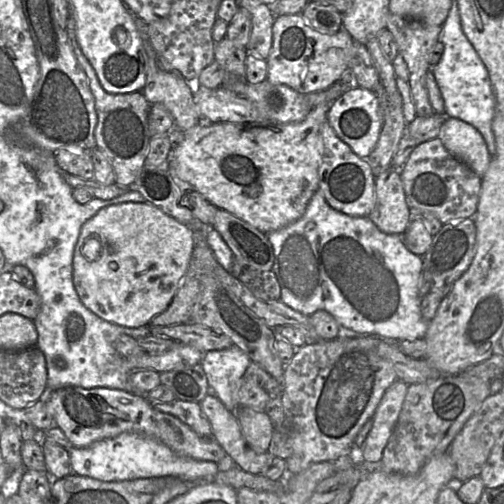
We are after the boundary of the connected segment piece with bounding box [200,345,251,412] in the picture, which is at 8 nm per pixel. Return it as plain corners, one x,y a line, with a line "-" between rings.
235,345
228,349
204,353
200,364
206,374
210,393
229,411
234,412
240,406
242,377
250,363
248,355

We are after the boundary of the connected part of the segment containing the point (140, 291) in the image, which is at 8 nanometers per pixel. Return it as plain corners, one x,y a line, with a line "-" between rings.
124,202
100,209
82,227
73,256
73,283
83,305
108,322
138,328
164,312
185,276
194,233
152,203

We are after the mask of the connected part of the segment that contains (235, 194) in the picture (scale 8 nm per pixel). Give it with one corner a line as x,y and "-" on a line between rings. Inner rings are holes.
322,102
312,107
307,117
299,123
277,123
275,121
263,120
242,123
216,122
209,125
201,125
201,119
199,119
197,125
185,131
178,128
174,130
173,125
173,128
170,129
170,133
176,136
176,142
170,151
170,158
167,159
167,162
169,163
169,167
174,168
179,178
193,185
199,193
217,208
224,209
236,215
264,233
281,229
294,223
303,216
311,197
319,189
319,167
323,156
321,130
323,123
327,120
327,113
331,103
333,102

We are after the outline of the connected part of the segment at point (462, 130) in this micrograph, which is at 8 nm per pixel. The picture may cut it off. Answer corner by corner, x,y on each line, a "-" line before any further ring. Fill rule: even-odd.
447,117
438,137
454,157
483,177
492,156
485,139
474,126
460,119

